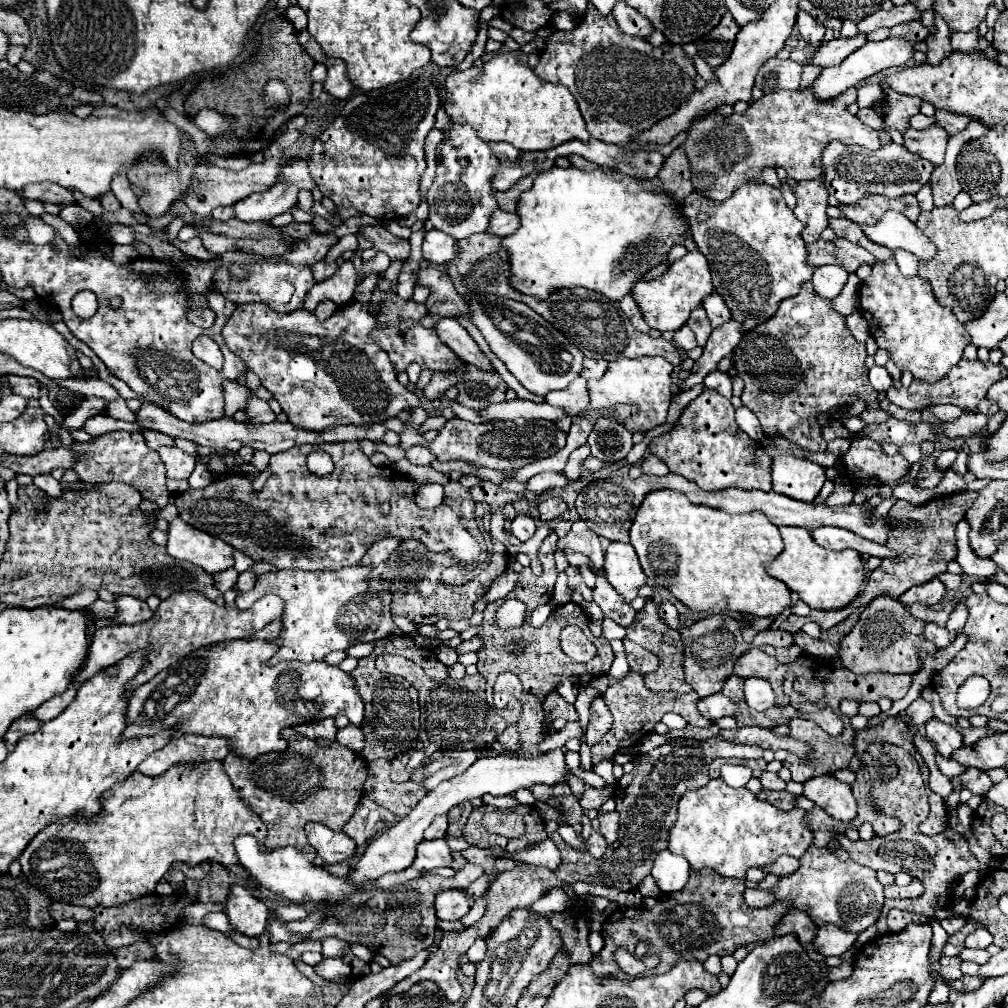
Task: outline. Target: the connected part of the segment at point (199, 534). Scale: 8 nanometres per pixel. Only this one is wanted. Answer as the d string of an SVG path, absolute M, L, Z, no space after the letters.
M176 517L168 525L166 533L168 533L166 551L174 559L190 561L208 573L218 573L234 565L232 559L234 549L228 543L188 525L180 517Z

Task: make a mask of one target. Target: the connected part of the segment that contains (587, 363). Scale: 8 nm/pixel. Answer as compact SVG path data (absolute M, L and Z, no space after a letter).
M584 359L584 371L582 377L586 379L600 379L608 369L606 361L594 361L594 359Z

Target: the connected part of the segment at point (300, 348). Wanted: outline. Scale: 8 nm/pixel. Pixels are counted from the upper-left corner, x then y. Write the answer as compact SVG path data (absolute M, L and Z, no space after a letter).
M354 301L354 303L346 303L342 307L338 307L326 321L320 321L314 311L308 311L308 309L296 309L292 313L276 313L274 309L270 309L268 305L264 303L244 303L244 305L238 305L236 311L232 313L232 317L226 321L224 329L222 329L222 337L224 337L224 343L238 355L244 359L244 363L248 365L250 371L254 371L260 379L262 379L262 385L272 391L274 399L280 403L282 411L288 415L288 421L300 429L312 429L316 433L328 429L328 427L336 427L336 425L366 425L366 423L382 423L390 417L396 417L400 411L404 409L414 409L414 407L420 407L420 399L414 391L408 391L402 383L398 383L396 379L396 371L394 371L394 365L388 357L388 353L384 353L384 349L380 349L380 345L376 345L376 341L372 341L372 331L376 329L376 315L374 315L374 309L372 305L368 303L360 303L360 301Z

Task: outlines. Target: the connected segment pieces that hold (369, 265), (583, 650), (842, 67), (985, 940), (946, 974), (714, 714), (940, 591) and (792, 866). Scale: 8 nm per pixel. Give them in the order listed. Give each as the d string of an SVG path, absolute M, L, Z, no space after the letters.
M380 251L372 260L363 263L362 271L358 273L357 280L363 280L370 273L383 274L388 269L388 265L390 265L390 257Z
M574 625L562 629L560 647L574 661L590 661L596 655L596 647L592 645L592 641L582 633L580 627Z
M886 37L884 41L868 41L864 47L856 49L852 55L848 55L840 65L836 67L826 67L818 79L814 81L814 93L816 93L816 99L820 101L826 101L830 97L834 97L836 93L842 93L846 91L848 87L854 87L856 83L864 81L866 77L870 75L876 75L888 67L900 67L900 65L906 65L914 55L914 45L912 41L904 41L902 37Z
M976 929L966 937L966 947L972 949L986 949L992 943L992 935L988 929Z
M942 957L940 959L940 973L946 981L954 981L954 979L960 979L962 977L962 971L960 971L960 957Z
M716 693L716 695L710 695L710 697L700 699L698 701L698 711L706 719L716 721L720 717L736 717L738 715L738 705L730 697L722 695L722 693Z
M936 577L936 579L924 583L924 585L920 585L920 587L912 587L912 589L908 589L906 593L902 593L902 595L900 595L900 601L902 601L904 605L910 605L912 601L920 601L920 603L924 603L924 605L936 605L936 603L940 603L940 601L944 599L944 593L946 593L946 587L944 587L944 583Z
M782 855L772 865L762 868L767 874L786 876L794 873L800 866L799 860L788 855Z

